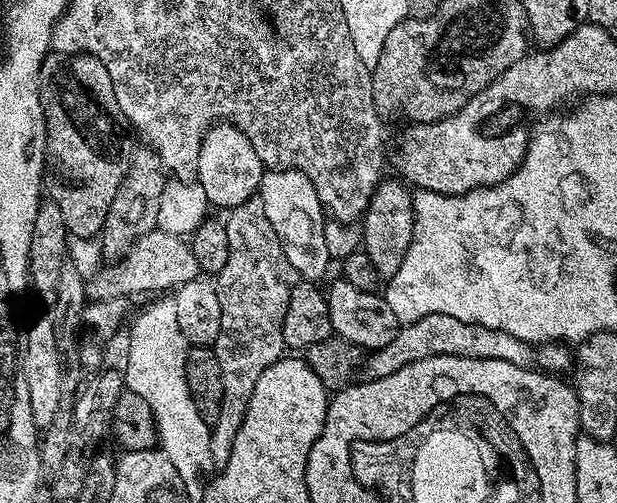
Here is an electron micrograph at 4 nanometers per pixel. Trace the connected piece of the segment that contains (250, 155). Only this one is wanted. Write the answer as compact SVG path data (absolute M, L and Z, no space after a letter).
M214 123L205 130L195 180L206 191L210 206L218 205L222 211L228 211L251 199L261 188L262 172L259 151L251 147L251 139L247 139L247 135L239 131L239 127L228 123Z

